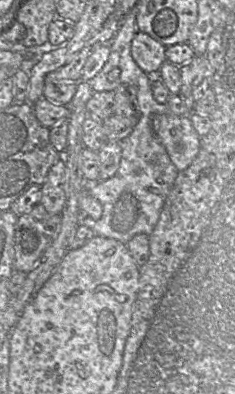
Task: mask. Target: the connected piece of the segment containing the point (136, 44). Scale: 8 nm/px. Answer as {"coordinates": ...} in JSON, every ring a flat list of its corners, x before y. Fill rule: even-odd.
{"coordinates":[[137,32,131,42,131,56,147,74,159,74,166,61,165,52,165,46,142,32]]}

